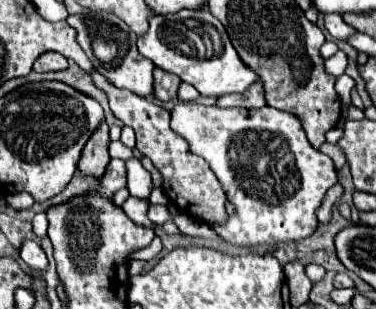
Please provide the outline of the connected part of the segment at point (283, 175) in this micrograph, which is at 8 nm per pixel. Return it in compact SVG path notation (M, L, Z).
M176 103L176 107L172 109L172 129L190 143L192 153L206 159L210 169L218 175L228 201L234 205L234 213L228 218L226 225L210 225L226 241L250 249L264 243L278 245L302 241L318 229L316 213L324 201L326 191L338 181L338 177L332 159L312 147L298 117L268 105L264 105L262 109L244 109Z

